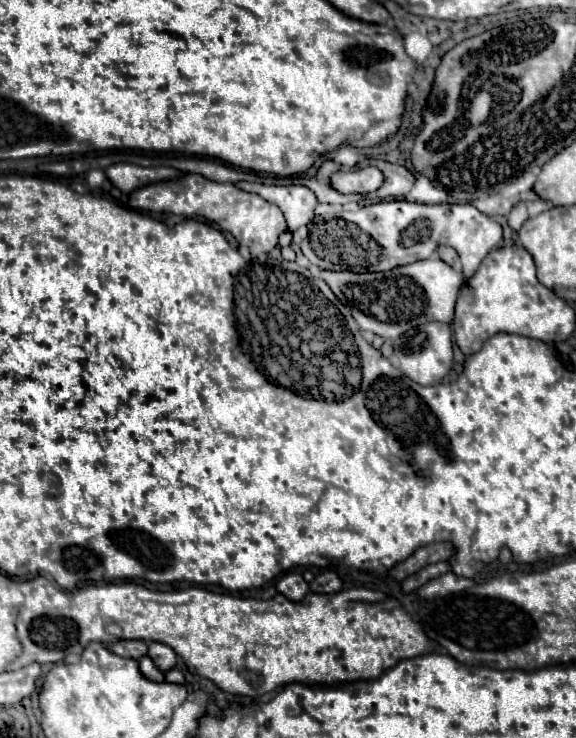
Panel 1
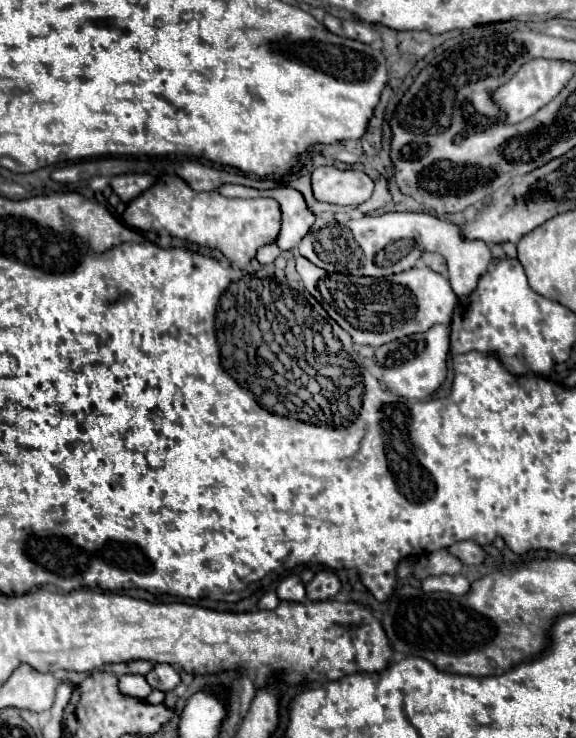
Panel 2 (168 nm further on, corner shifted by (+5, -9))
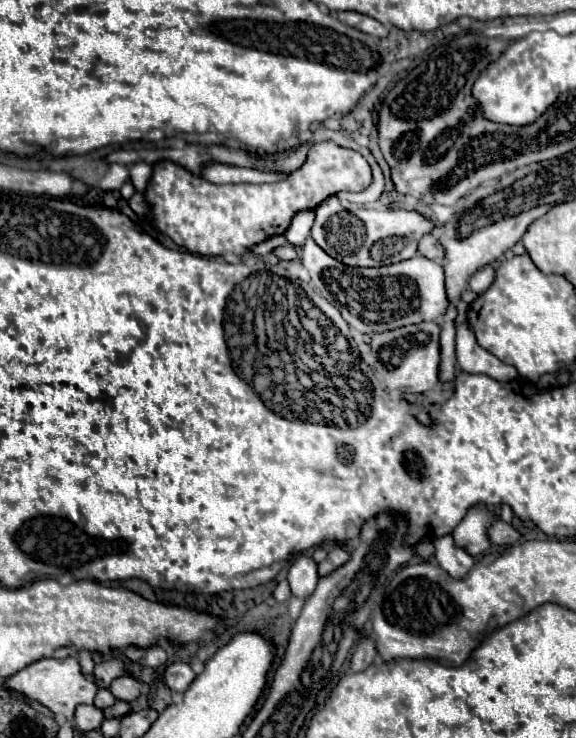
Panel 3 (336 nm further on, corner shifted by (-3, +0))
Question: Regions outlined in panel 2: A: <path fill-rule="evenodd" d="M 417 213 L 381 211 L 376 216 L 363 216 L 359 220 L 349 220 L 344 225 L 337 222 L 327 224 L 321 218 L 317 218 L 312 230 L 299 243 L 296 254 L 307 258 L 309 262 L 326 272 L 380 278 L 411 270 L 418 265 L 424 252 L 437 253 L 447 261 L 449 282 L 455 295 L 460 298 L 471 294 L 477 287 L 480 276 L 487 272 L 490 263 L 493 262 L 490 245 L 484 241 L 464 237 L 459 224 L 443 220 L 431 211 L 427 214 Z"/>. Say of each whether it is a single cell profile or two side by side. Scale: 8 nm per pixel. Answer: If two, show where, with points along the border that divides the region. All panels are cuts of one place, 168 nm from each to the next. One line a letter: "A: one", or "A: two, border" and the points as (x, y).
A: one

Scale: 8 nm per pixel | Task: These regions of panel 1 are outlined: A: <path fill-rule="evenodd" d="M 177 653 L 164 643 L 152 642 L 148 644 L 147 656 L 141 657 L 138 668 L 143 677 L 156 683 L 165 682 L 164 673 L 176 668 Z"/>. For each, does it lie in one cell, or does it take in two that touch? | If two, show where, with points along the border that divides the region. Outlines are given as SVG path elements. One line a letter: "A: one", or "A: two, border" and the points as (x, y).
A: two, border (147, 655), (152, 663), (163, 673)

